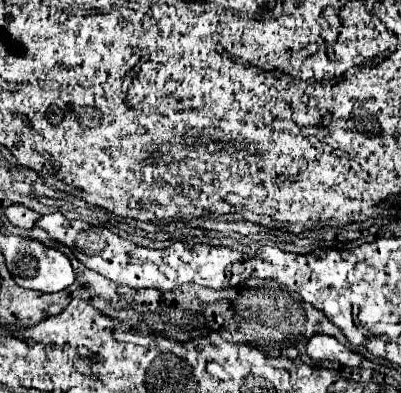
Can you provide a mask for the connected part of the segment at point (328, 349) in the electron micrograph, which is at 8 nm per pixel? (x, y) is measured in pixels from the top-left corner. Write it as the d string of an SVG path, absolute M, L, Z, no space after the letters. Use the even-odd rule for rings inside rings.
M316 334L308 340L306 354L312 360L334 360L334 362L340 362L342 366L350 366L350 368L362 366L362 360L364 360L362 354L352 352L350 348L340 344L336 338L322 336L322 334Z

